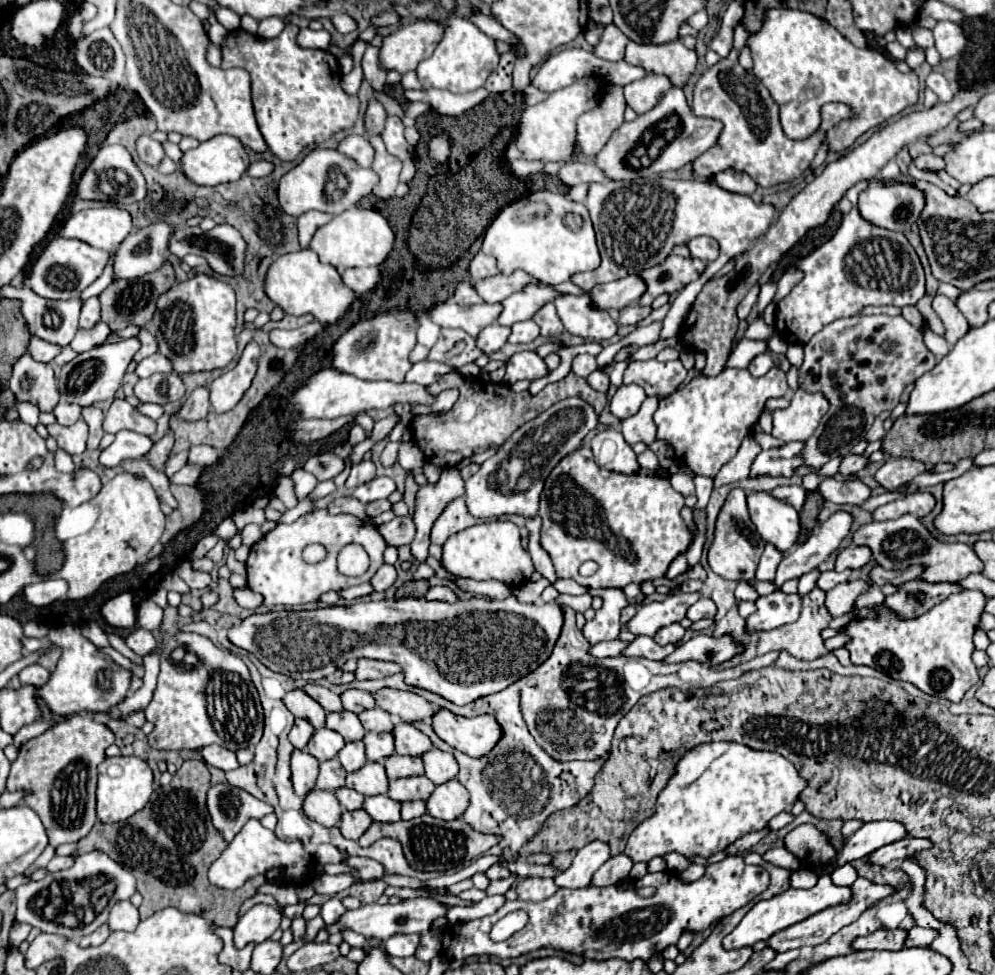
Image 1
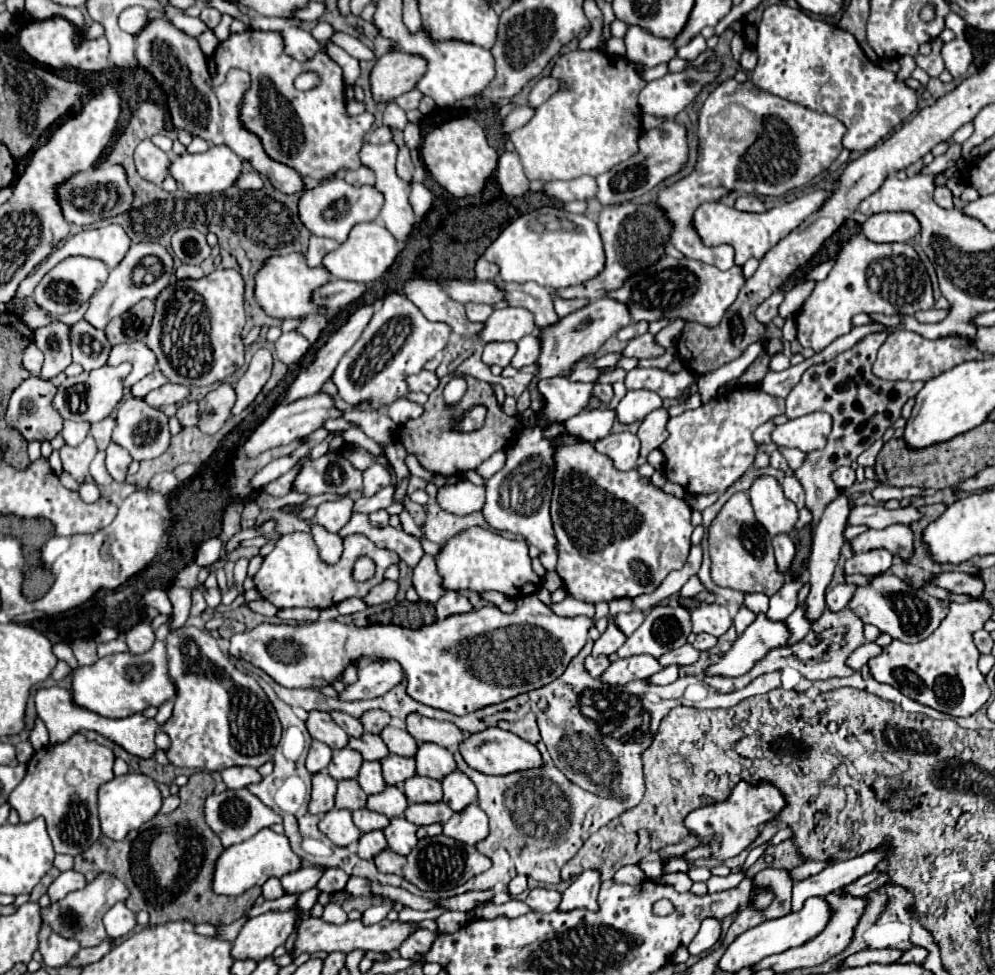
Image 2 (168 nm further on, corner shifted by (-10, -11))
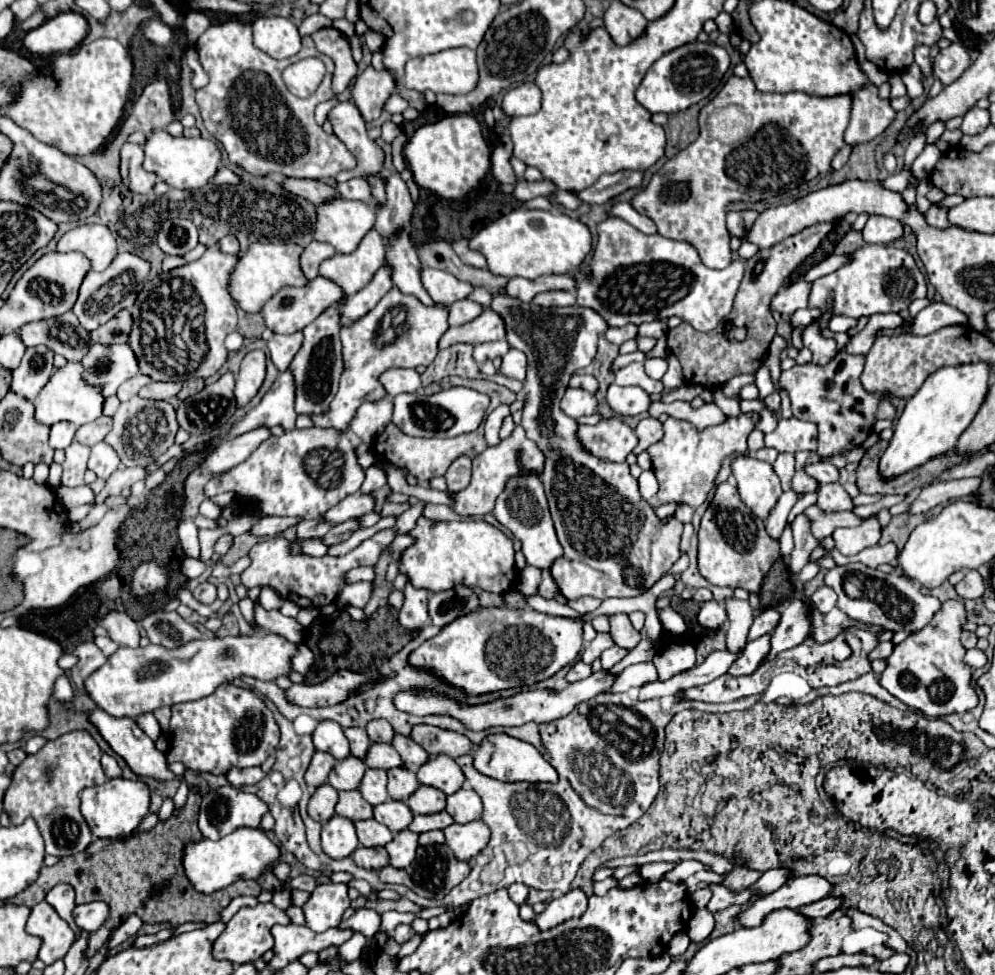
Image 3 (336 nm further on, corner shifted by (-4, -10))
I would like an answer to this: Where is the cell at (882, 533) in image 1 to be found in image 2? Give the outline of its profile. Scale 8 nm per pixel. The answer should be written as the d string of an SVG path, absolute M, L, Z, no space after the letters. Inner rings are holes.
M891 524L883 530L867 530L859 534L851 546L853 552L869 552L869 550L879 550L885 548L893 554L895 560L907 562L913 556L913 530L905 524Z

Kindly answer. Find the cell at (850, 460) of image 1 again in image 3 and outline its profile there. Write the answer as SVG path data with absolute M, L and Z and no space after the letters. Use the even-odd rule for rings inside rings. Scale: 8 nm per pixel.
M811 463L811 465L805 465L805 473L811 475L813 479L817 479L819 483L835 483L839 479L839 471L833 463Z

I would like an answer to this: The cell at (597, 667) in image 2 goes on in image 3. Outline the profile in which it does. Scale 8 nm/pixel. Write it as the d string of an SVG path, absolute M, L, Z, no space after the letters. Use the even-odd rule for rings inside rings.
M577 661L571 669L569 669L569 673L567 673L567 681L569 683L573 683L573 681L579 681L579 679L585 679L585 677L589 677L591 675L591 667L589 665L585 665L583 661Z

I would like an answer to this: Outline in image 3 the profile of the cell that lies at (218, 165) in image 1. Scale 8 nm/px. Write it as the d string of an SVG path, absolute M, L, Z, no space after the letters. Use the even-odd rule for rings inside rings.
M167 129L153 131L151 135L147 135L147 141L143 143L143 151L145 151L145 159L143 159L145 171L155 173L159 179L163 179L167 185L175 189L201 189L211 181L221 161L221 153L211 139L183 137L183 135L173 137L167 133Z

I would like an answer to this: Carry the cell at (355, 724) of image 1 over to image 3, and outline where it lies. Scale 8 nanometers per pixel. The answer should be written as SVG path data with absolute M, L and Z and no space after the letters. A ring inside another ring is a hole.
M373 743L367 751L365 765L375 767L375 769L383 769L383 771L389 771L393 767L405 767L399 753L387 743Z

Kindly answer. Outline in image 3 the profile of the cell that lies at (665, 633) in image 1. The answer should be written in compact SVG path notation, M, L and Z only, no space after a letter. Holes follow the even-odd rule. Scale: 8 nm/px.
M689 643L667 645L665 649L661 649L655 655L653 663L659 671L659 679L665 681L673 675L679 675L679 673L689 671L691 667L695 667L695 647L689 645Z

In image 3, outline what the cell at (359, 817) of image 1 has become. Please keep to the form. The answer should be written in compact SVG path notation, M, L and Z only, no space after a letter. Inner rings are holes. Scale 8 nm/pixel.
M359 847L351 857L359 867L365 867L369 871L379 871L381 867L389 865L389 855L383 847Z

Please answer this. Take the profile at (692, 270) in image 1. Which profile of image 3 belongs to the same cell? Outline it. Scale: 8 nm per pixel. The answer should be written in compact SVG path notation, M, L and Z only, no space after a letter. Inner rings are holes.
M607 217L597 225L599 241L591 263L585 267L585 277L577 283L577 305L597 311L609 327L623 327L627 323L641 325L645 321L669 319L673 315L681 317L685 323L697 331L711 331L717 323L731 311L735 293L743 279L745 263L741 259L731 261L729 267L717 271L701 263L697 249L685 241L665 239L661 235L643 235L629 223L617 217Z

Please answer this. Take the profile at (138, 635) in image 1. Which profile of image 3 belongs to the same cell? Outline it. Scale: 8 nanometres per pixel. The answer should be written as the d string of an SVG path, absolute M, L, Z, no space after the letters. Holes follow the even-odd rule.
M109 611L105 617L99 619L99 623L107 629L107 635L117 641L119 645L137 647L139 645L139 625L127 615L119 611Z

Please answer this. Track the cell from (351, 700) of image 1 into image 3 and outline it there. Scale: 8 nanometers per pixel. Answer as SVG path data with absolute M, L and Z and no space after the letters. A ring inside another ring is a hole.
M375 719L367 725L367 735L373 743L391 743L395 731L385 719Z

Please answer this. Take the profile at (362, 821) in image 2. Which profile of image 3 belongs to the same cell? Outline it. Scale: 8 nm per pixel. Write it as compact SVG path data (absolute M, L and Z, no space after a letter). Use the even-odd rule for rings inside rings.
M367 819L367 821L357 821L357 839L361 847L383 847L385 843L393 841L393 833L377 823L375 819Z

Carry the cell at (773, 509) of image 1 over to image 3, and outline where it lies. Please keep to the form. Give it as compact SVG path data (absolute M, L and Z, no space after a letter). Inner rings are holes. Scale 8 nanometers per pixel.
M737 455L731 461L731 471L733 471L733 477L737 479L737 489L743 503L757 517L767 519L771 507L783 493L773 467L749 455Z

